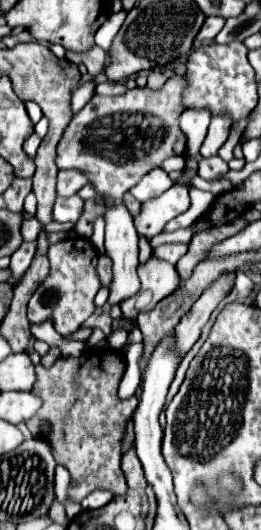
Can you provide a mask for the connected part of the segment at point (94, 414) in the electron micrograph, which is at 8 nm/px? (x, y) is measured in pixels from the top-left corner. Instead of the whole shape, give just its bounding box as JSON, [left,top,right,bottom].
[26,348,136,502]

